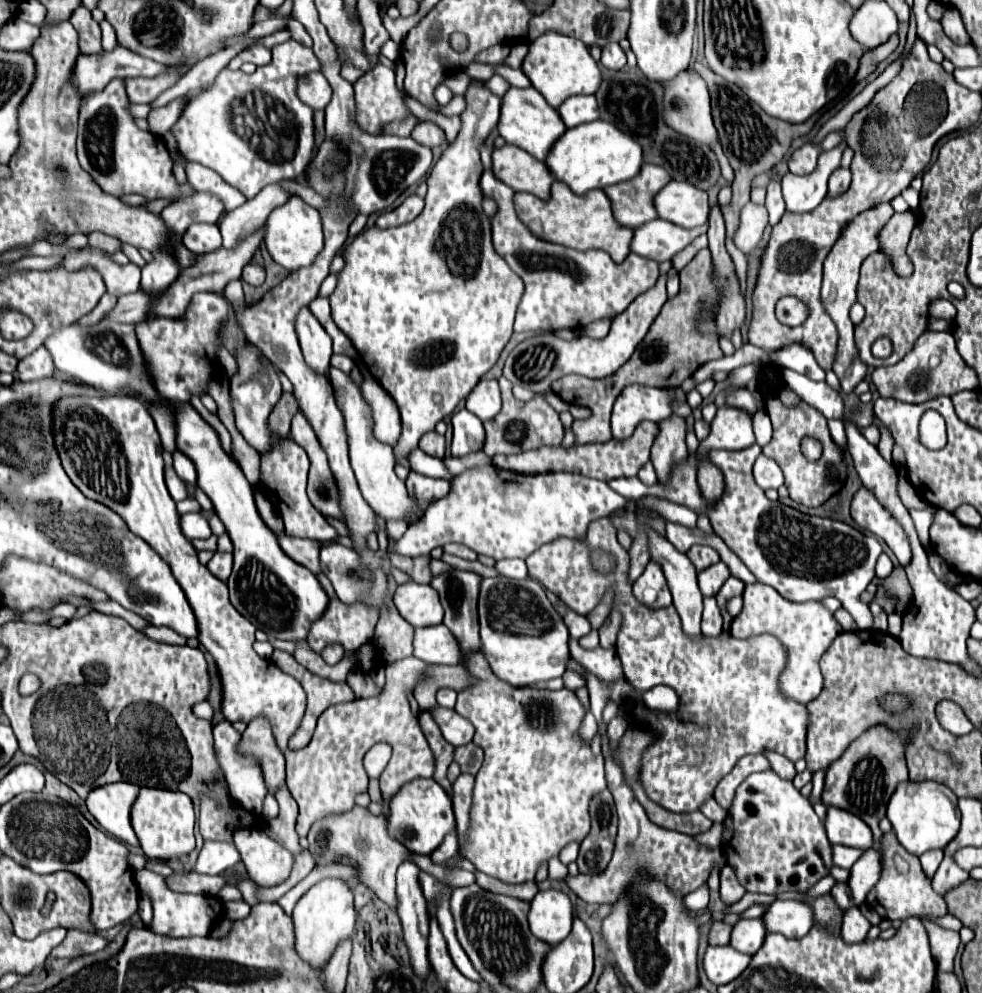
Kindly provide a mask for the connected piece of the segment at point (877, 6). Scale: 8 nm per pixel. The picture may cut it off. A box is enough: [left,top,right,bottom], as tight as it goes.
[850,1,898,49]

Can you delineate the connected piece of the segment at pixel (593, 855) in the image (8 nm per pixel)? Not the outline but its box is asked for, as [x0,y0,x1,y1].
[578,791,618,875]

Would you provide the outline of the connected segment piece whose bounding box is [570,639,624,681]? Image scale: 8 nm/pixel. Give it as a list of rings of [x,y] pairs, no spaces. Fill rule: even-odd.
[[[576,639],[570,641],[570,655],[586,665],[586,669],[594,675],[600,675],[600,679],[606,679],[606,681],[614,681],[614,679],[620,679],[624,675],[622,671],[622,663],[616,655],[614,649],[594,649],[594,651],[586,651],[578,645]]]

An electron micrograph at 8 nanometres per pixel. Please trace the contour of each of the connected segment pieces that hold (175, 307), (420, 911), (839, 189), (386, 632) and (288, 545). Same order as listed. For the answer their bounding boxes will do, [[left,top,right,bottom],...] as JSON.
[[156,227,264,319],[396,859,430,977],[828,169,850,195],[374,573,414,663],[276,531,320,573]]

